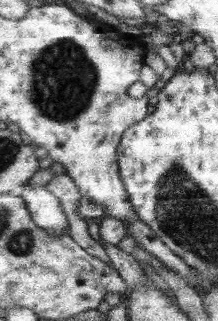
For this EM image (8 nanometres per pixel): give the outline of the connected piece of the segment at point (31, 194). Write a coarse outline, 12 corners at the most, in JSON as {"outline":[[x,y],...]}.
{"outline":[[48,186],[18,192],[38,226],[69,234],[68,215]]}

